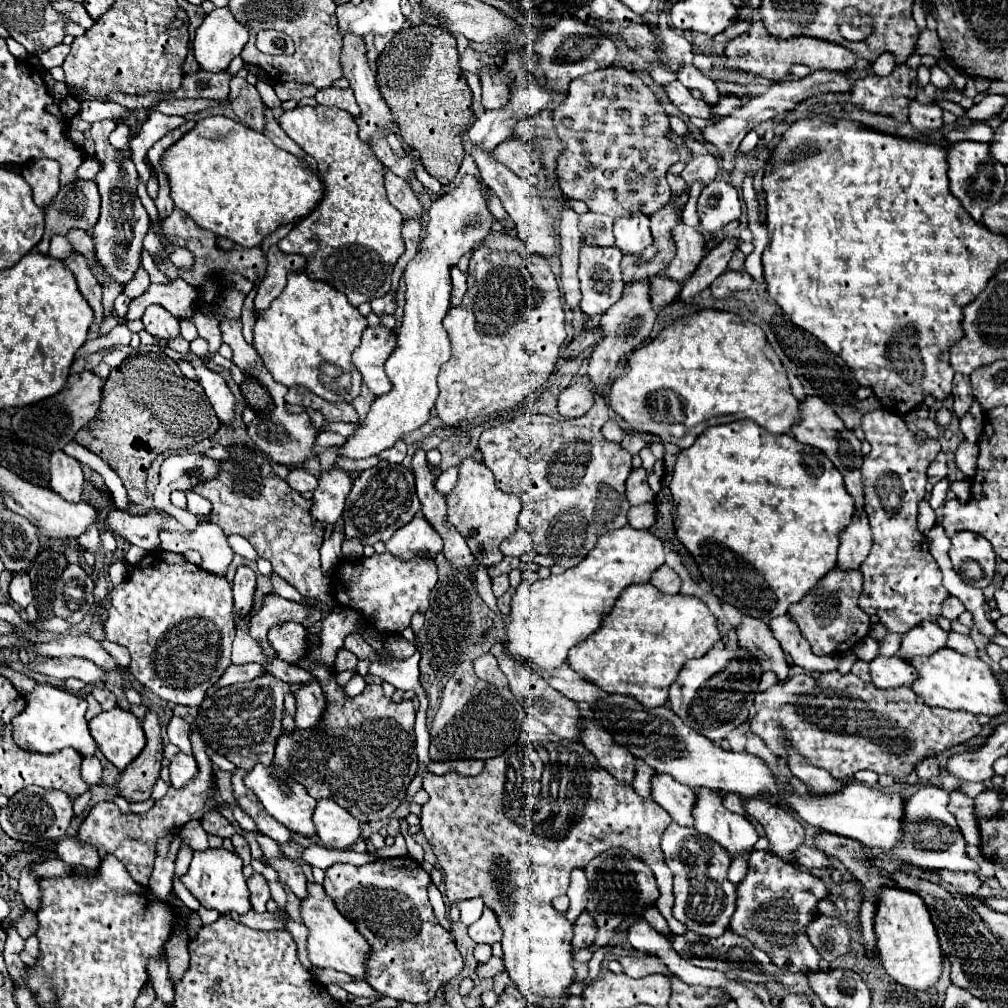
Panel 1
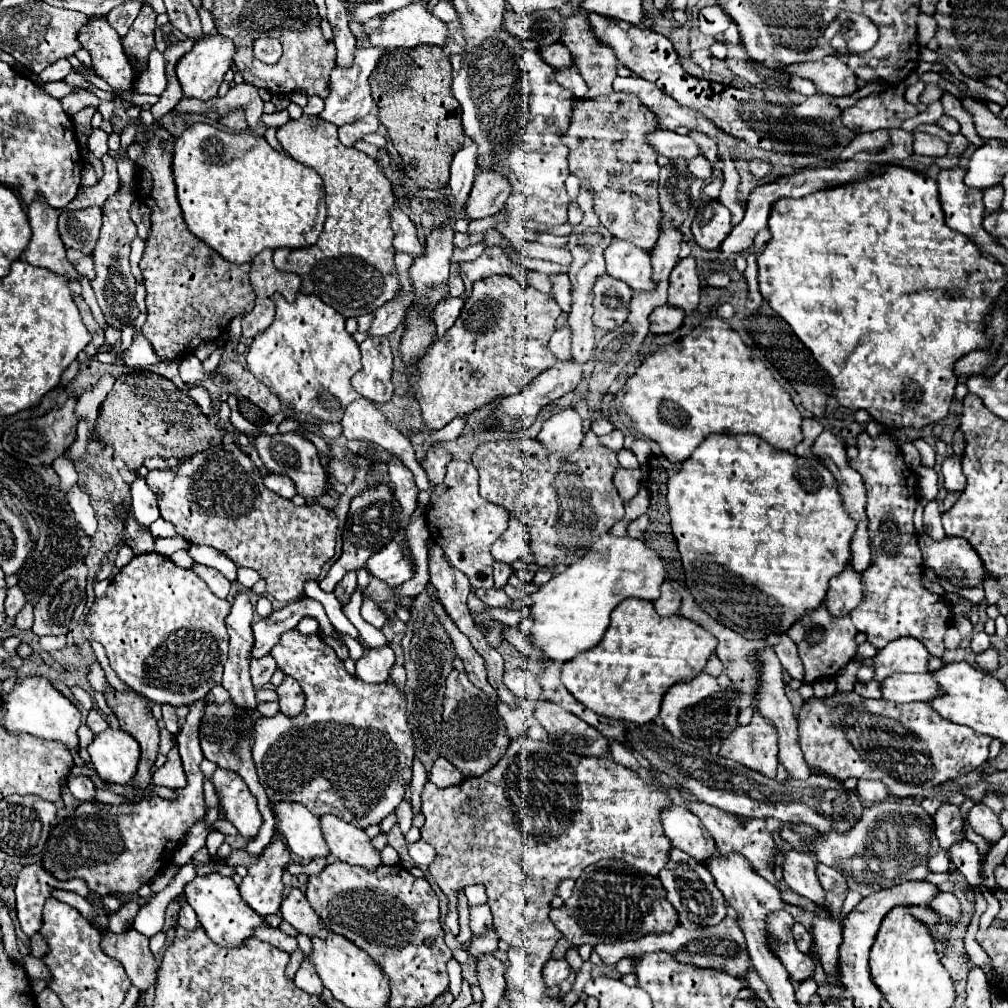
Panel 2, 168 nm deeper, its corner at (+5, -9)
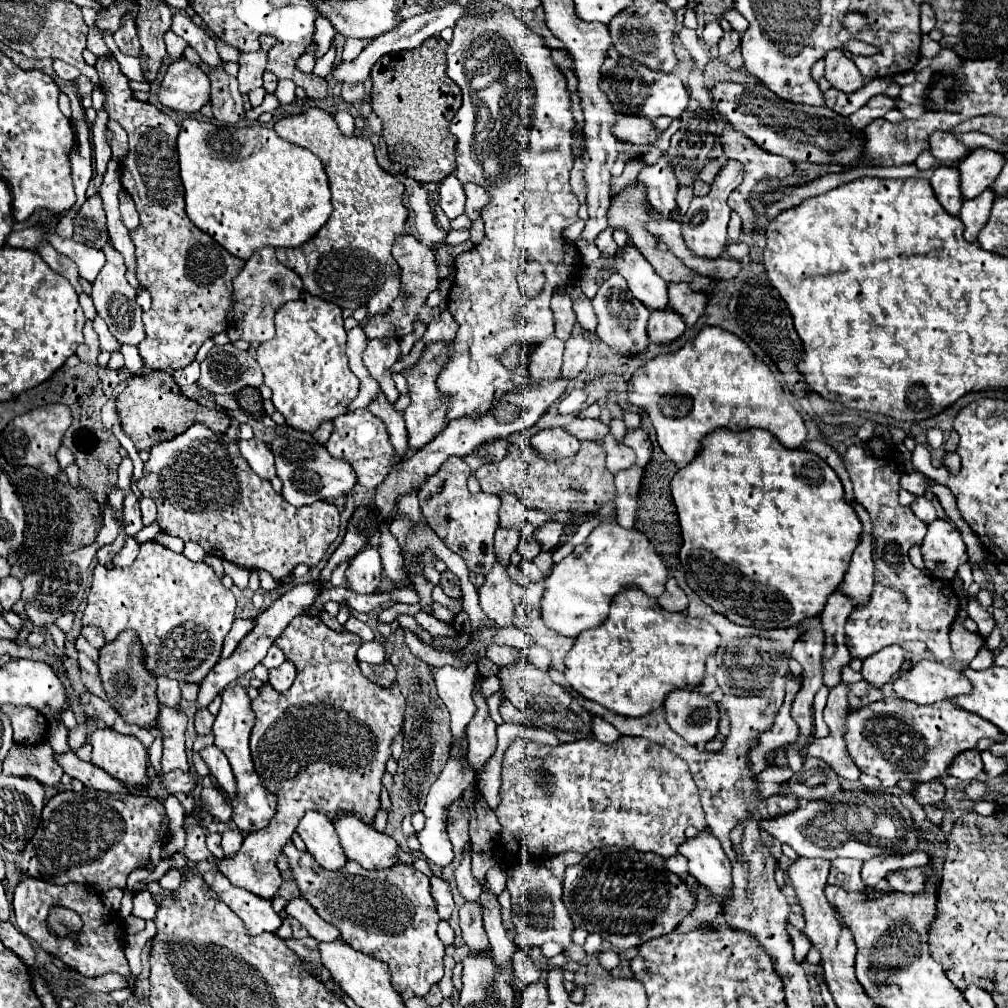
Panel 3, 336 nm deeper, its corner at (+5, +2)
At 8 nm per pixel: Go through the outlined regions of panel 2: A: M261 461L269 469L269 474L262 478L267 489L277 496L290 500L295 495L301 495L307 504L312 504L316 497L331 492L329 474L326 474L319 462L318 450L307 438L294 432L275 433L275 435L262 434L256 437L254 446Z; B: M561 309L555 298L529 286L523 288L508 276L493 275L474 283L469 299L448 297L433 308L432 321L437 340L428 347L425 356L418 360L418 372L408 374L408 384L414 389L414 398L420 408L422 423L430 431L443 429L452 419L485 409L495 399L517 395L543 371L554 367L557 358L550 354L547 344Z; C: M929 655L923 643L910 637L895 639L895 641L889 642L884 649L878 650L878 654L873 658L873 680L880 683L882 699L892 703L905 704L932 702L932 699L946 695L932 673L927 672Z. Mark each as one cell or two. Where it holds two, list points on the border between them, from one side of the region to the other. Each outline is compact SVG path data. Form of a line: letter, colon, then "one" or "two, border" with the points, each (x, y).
A: two, border (269, 472), (285, 474), (292, 481), (296, 494)
B: two, border (464, 300), (460, 312), (452, 325), (442, 337), (437, 338)
C: two, border (926, 672), (894, 673), (880, 684)

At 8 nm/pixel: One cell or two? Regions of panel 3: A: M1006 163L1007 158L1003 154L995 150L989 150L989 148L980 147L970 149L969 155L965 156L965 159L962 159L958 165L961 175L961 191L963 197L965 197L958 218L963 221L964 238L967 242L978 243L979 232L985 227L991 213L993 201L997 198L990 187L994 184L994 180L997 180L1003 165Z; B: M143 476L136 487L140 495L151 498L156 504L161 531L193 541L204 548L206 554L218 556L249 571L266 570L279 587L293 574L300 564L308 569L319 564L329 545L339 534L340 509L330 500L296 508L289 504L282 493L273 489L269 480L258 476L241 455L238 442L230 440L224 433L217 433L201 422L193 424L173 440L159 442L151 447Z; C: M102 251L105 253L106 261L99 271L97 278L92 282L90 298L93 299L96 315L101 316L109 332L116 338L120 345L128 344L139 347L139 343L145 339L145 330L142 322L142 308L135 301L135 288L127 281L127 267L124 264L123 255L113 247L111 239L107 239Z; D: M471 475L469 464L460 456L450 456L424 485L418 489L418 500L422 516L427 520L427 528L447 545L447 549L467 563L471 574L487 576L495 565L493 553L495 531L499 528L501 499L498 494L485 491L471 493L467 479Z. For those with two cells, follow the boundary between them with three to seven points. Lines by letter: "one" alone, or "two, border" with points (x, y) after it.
A: two, border (989, 188), (985, 188), (975, 197), (965, 199)
B: one
C: one
D: one

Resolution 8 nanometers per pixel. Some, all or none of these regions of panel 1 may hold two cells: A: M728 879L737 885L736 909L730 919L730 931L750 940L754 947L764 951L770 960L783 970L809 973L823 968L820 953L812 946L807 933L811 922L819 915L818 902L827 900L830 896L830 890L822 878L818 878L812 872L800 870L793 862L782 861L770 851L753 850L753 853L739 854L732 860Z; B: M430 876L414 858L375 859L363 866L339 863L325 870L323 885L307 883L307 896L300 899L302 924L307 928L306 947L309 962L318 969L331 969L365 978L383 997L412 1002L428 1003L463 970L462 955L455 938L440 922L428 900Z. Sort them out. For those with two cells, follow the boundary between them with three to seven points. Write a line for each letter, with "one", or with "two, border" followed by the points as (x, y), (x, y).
A: two, border (748, 854), (745, 874), (737, 885)
B: two, border (323, 885), (326, 895), (335, 907), (363, 935), (369, 946), (363, 964), (365, 977)

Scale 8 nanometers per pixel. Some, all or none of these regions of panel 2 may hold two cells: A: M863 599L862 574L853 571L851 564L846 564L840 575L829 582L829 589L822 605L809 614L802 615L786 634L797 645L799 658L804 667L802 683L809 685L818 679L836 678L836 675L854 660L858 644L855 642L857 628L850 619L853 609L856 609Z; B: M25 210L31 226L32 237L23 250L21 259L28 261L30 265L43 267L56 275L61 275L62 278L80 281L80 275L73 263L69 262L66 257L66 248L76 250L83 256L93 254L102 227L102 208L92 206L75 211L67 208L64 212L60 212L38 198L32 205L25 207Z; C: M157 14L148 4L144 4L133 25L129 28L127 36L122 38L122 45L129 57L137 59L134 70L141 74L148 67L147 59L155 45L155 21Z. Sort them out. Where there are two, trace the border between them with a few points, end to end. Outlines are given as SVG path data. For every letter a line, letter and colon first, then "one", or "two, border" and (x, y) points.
A: two, border (822, 605), (835, 618), (845, 615), (849, 616)
B: two, border (60, 212), (57, 218), (57, 230), (62, 243), (66, 247)
C: one

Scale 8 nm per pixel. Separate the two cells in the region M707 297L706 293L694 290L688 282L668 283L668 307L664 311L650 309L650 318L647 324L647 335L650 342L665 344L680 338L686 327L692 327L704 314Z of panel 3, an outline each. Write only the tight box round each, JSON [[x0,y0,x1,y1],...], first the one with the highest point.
[[668,282,706,327],[646,307,686,344]]

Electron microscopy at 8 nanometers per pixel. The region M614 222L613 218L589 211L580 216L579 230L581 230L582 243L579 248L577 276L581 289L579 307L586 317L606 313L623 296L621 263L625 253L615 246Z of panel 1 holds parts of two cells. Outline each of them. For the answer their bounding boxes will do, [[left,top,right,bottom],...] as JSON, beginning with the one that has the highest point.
[[579,212,615,247],[577,243,625,317]]

